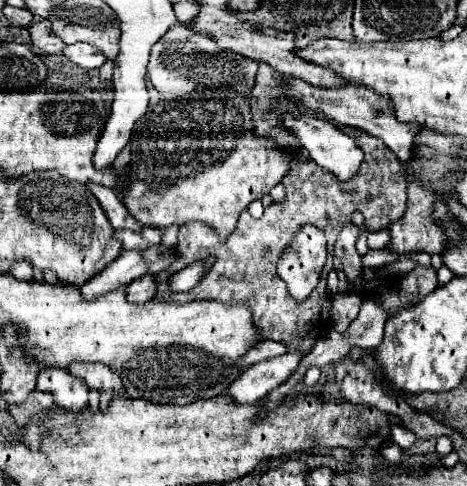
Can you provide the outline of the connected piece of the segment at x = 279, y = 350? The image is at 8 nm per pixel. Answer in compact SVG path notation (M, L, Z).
M265 340L261 344L255 346L255 350L251 348L249 354L243 358L243 364L255 364L255 362L261 362L261 360L269 360L269 358L275 358L275 356L281 356L287 352L287 346L281 344L281 342L275 342L275 340Z

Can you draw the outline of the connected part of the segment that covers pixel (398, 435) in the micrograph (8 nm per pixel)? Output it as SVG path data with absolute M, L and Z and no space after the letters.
M399 425L391 426L390 438L403 449L411 447L417 439L411 430Z

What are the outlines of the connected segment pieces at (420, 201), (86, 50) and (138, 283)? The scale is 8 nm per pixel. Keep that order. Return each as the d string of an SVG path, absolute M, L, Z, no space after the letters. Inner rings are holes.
M419 184L407 186L407 212L405 216L391 226L391 242L389 250L397 254L411 252L429 252L443 254L445 252L445 232L429 218L429 210L433 206L433 192L421 188Z
M77 42L77 44L71 44L65 48L65 56L75 62L77 66L81 66L83 70L93 70L93 68L101 68L105 64L105 56L89 46L87 42Z
M151 274L141 276L127 286L127 300L131 304L145 304L155 294L157 294L157 280Z

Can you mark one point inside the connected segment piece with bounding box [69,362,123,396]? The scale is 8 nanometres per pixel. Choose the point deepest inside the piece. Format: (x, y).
(98, 377)

